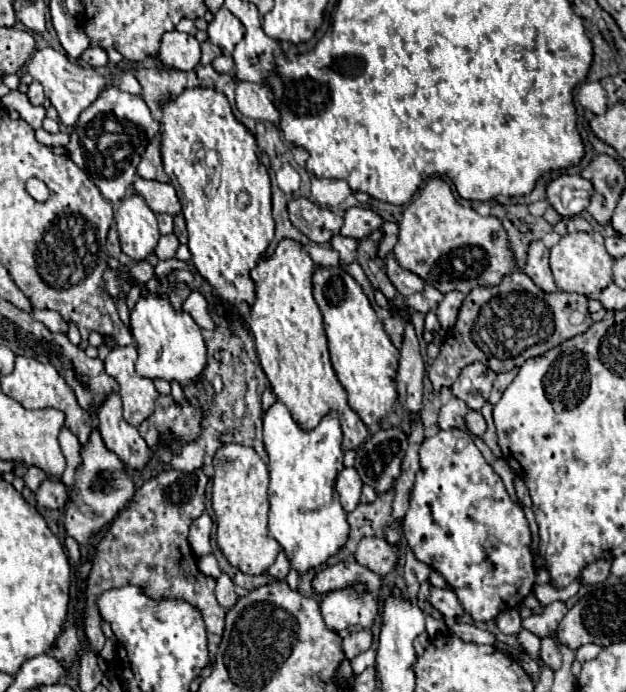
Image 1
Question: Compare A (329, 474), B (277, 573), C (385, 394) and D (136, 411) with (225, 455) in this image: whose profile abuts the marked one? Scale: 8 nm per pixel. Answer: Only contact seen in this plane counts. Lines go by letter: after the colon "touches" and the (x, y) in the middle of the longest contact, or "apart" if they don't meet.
A: touches (269, 508)
B: touches (273, 561)
C: apart
D: apart

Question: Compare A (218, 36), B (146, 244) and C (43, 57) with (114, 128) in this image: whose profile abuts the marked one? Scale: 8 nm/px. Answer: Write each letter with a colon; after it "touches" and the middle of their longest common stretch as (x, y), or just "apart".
A: apart
B: touches (122, 198)
C: touches (88, 106)

